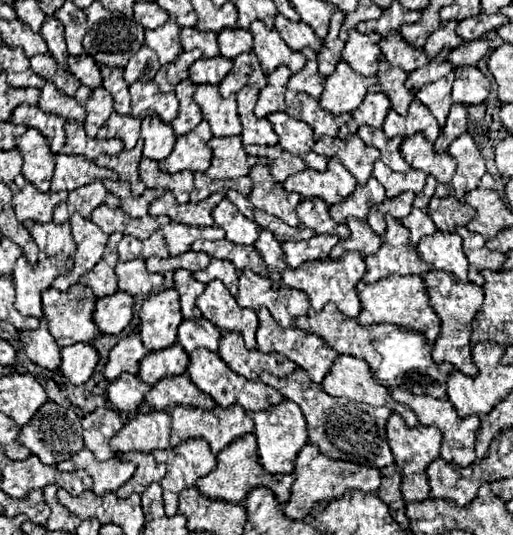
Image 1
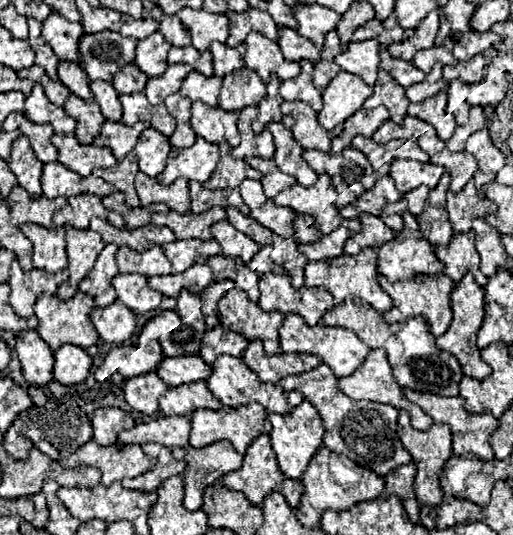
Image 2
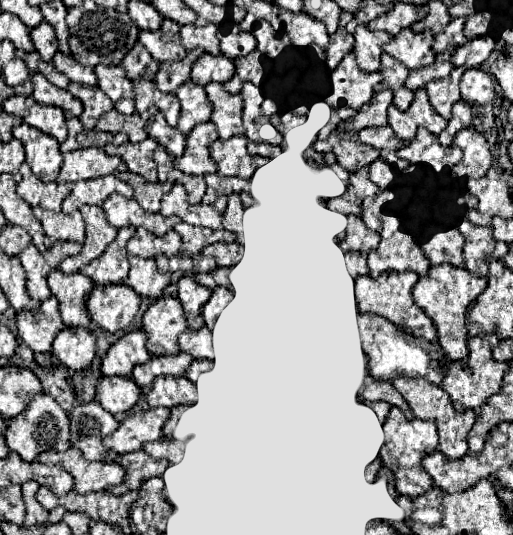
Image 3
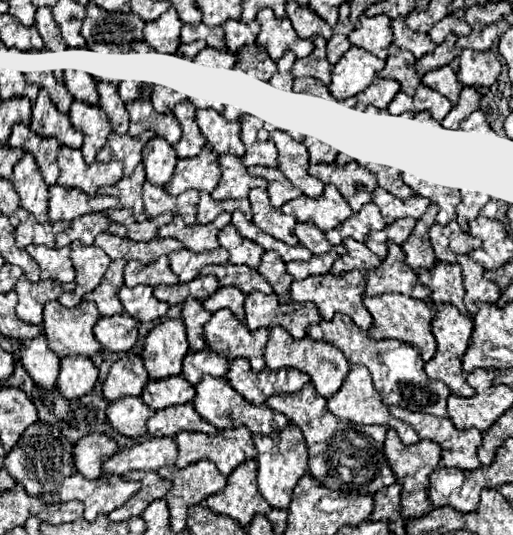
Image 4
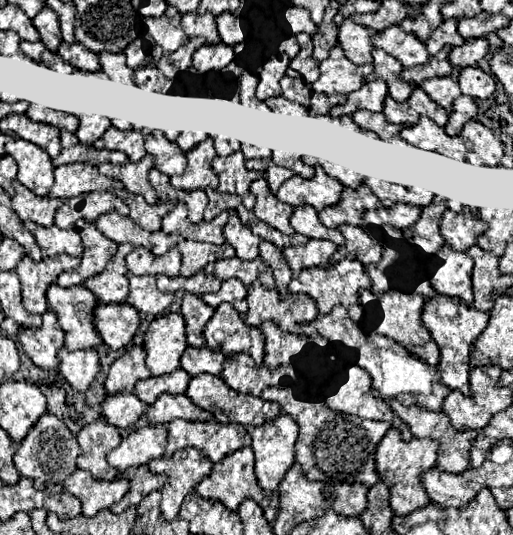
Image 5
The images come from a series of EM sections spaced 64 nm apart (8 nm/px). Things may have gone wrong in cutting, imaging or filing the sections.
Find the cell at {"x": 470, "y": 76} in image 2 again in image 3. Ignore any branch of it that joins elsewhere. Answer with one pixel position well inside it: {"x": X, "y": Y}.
{"x": 473, "y": 55}

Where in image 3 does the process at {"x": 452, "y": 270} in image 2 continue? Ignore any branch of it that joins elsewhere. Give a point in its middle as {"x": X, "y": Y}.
{"x": 442, "y": 245}

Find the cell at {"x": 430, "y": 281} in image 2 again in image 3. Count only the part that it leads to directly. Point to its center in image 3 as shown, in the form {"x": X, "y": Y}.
{"x": 390, "y": 296}

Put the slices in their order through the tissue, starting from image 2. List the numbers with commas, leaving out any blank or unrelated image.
2, 4, 1, 5, 3

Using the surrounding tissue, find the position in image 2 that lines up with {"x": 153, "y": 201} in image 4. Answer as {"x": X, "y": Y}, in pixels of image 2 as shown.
{"x": 148, "y": 186}

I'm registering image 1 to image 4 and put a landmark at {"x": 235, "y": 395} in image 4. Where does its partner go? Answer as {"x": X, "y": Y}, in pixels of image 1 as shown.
{"x": 230, "y": 371}

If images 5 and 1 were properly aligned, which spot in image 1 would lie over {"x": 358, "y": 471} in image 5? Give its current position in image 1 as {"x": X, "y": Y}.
{"x": 369, "y": 449}

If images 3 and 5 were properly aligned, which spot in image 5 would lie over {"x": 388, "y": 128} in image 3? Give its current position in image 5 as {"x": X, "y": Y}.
{"x": 384, "y": 114}

